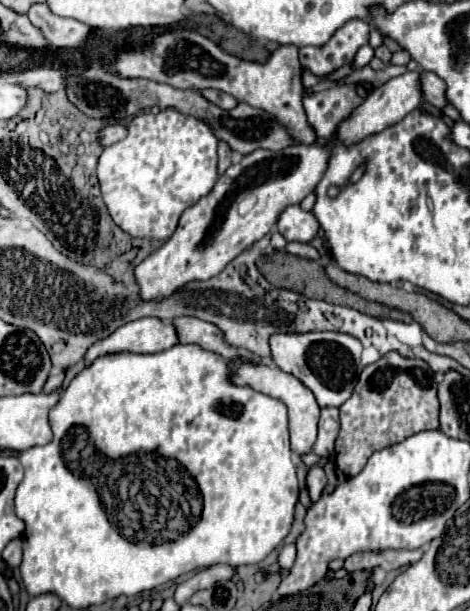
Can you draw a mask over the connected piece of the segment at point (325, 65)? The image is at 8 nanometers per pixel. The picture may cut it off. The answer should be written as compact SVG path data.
M361 19L347 21L321 47L305 46L299 49L302 67L313 75L329 75L335 69L353 61L357 49L369 41L369 23Z

